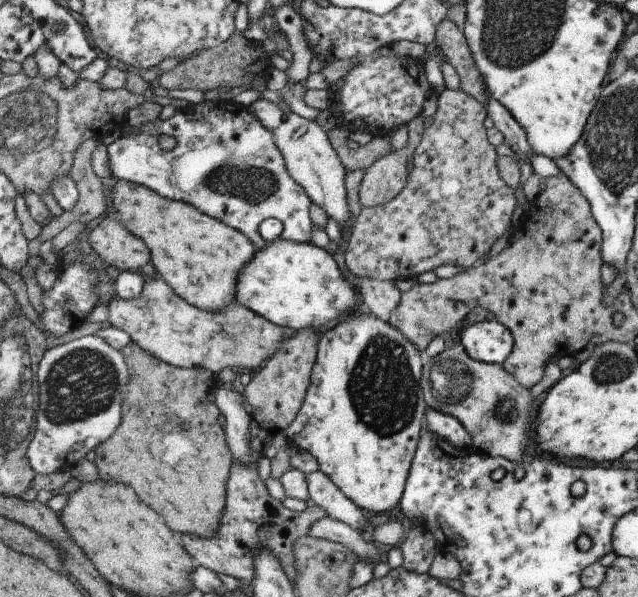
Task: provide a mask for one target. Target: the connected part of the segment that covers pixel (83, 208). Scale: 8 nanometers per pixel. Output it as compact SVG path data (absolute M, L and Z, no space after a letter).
M89 139L89 141L85 141L85 145L81 145L81 149L77 151L77 161L75 161L75 165L73 165L71 177L73 177L73 181L75 181L75 185L77 185L79 191L80 197L78 203L75 205L75 209L63 211L59 217L53 217L49 224L41 227L40 235L29 241L28 260L36 260L39 255L40 243L60 235L62 229L69 223L79 221L87 224L93 221L93 219L97 219L96 217L99 217L102 213L113 214L112 208L105 204L105 200L109 200L110 198L107 191L103 191L103 179L101 179L101 177L95 173L95 169L93 169L93 151L99 147L99 144L100 143L95 141L95 139Z

